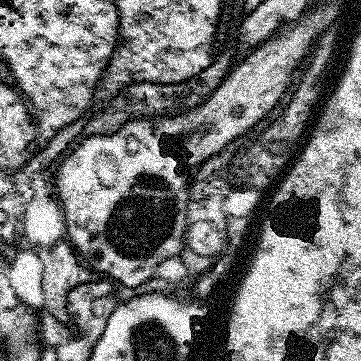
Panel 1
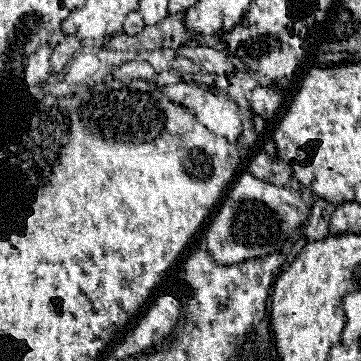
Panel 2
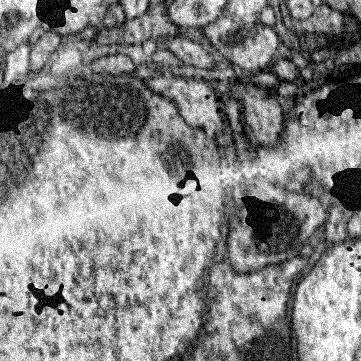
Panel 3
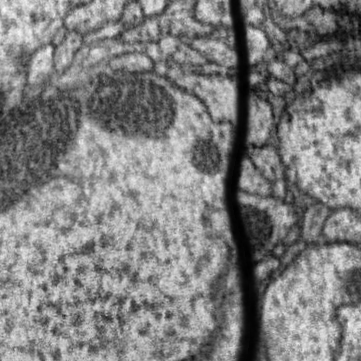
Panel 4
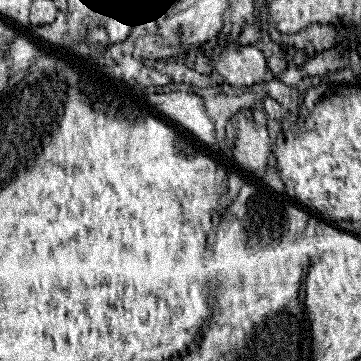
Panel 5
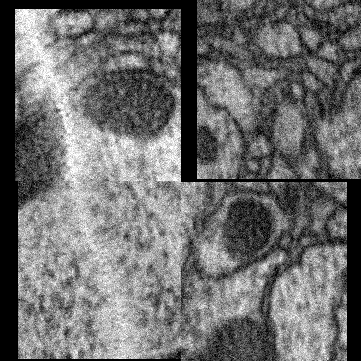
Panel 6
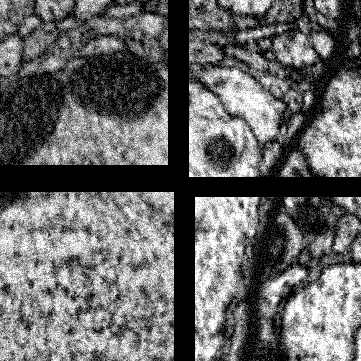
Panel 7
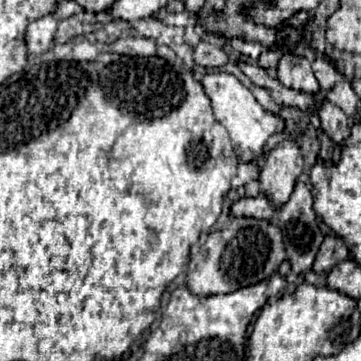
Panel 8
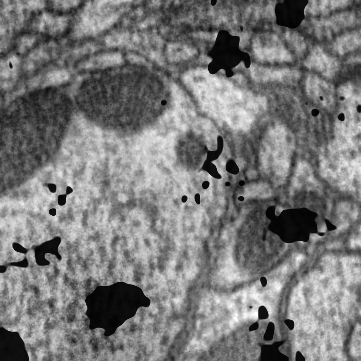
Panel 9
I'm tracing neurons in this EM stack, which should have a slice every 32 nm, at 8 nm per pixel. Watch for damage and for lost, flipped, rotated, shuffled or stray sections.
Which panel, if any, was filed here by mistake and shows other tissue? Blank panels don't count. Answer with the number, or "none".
1

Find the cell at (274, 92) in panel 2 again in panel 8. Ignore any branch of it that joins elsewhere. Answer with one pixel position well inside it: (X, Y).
(282, 167)

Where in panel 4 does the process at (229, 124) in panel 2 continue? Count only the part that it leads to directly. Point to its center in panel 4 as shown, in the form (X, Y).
(224, 97)

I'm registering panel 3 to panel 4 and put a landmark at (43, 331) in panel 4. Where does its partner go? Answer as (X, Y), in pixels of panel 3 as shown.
(43, 329)

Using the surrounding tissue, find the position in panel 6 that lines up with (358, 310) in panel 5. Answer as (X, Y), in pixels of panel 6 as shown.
(319, 325)

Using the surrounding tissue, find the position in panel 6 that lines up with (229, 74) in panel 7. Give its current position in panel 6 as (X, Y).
(215, 66)

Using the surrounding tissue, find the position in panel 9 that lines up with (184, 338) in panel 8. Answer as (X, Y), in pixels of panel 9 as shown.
(221, 333)

